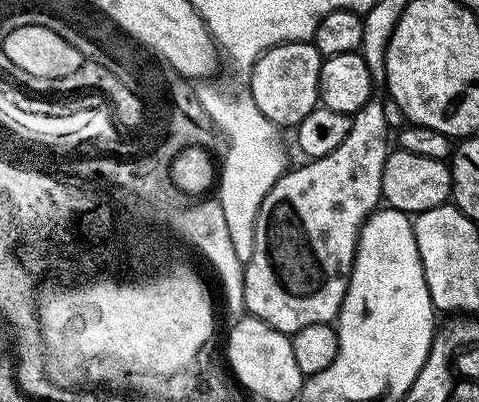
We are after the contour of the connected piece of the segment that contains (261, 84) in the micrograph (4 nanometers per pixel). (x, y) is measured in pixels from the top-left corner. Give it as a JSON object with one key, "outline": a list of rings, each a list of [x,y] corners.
{"outline":[[[312,42],[281,43],[258,57],[253,70],[248,72],[247,94],[259,105],[259,113],[278,128],[296,128],[305,117],[319,106],[319,73],[323,57]]]}

